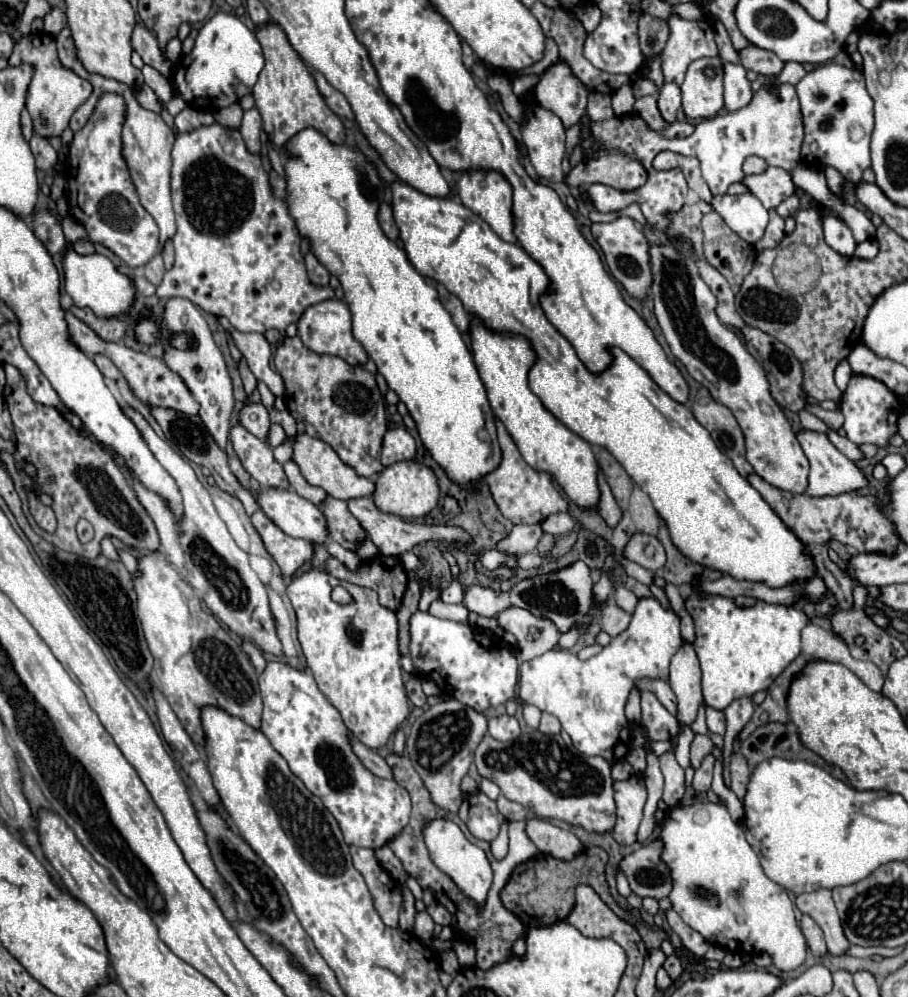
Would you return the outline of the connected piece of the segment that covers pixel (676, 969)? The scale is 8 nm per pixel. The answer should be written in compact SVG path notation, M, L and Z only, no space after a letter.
M677 955L667 957L667 959L665 959L665 963L663 963L663 969L669 973L669 977L671 977L671 979L681 977L681 973L683 973L683 967L681 967L681 961L679 961L679 957L677 957Z

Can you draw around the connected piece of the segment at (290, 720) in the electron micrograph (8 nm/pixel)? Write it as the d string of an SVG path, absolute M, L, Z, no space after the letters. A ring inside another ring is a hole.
M267 663L265 671L259 675L259 687L261 687L261 697L263 697L263 719L261 719L261 731L277 749L283 759L289 763L291 771L305 783L305 787L317 795L323 805L333 813L337 819L343 837L347 845L357 845L357 847L369 847L369 849L379 849L387 845L393 837L397 837L403 827L409 823L409 813L411 813L411 799L409 793L397 785L391 779L381 779L373 775L361 759L353 753L351 745L351 731L345 727L339 711L329 703L329 699L319 691L313 675L309 671L297 671L289 667L287 663Z

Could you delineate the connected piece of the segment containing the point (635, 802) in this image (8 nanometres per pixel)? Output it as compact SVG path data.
M633 775L627 781L615 783L617 801L617 825L613 837L621 845L633 845L637 841L637 829L643 819L643 807L647 801L647 787L641 775Z

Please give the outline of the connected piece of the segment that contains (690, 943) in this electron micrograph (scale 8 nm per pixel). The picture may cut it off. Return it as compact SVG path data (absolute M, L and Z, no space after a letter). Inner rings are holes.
M673 909L667 911L667 923L669 923L669 927L681 937L683 945L685 945L691 953L695 953L697 957L703 957L703 955L707 953L709 943L707 943L697 931L693 931L689 925L685 925L683 919L681 919Z

